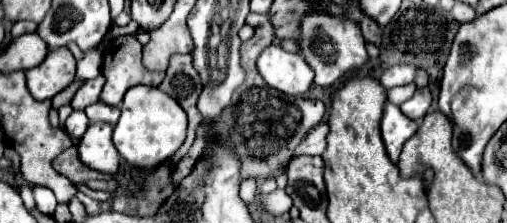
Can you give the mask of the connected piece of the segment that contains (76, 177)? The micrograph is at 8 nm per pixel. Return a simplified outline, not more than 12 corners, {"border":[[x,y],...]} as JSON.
{"border":[[77,147],[65,149],[53,169],[73,183],[103,177],[79,159]]}

